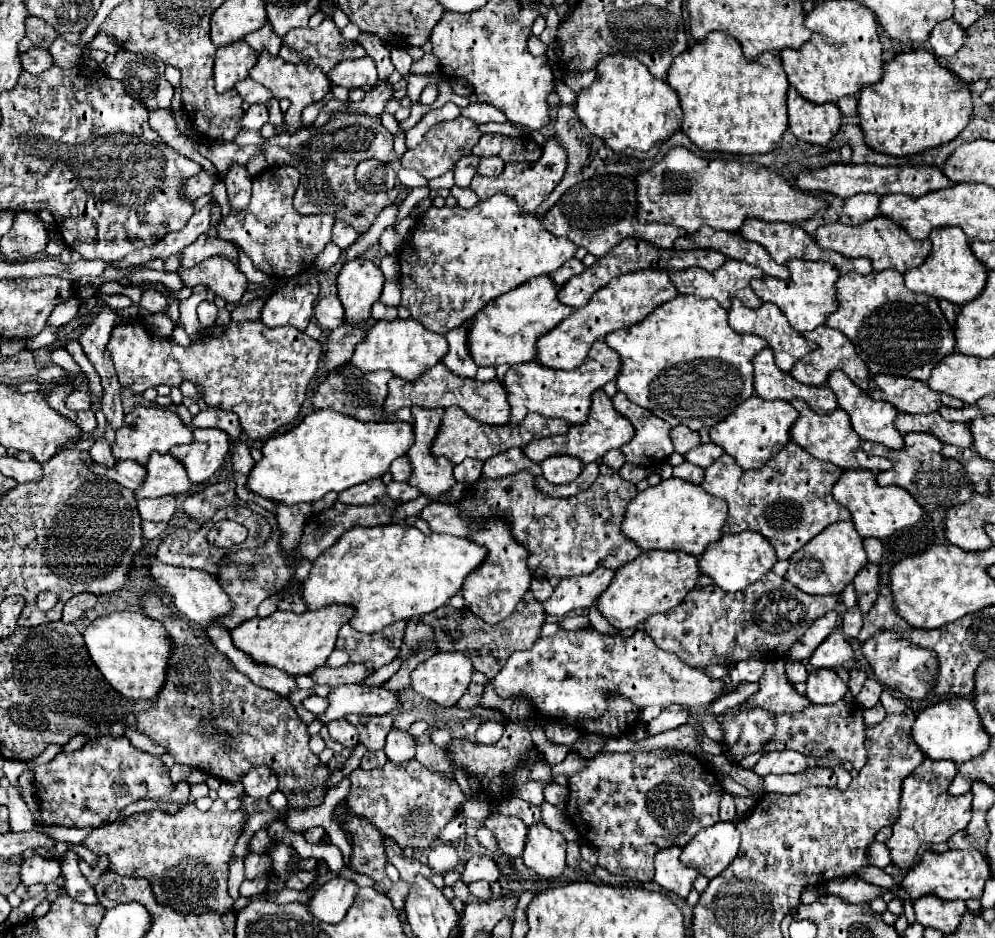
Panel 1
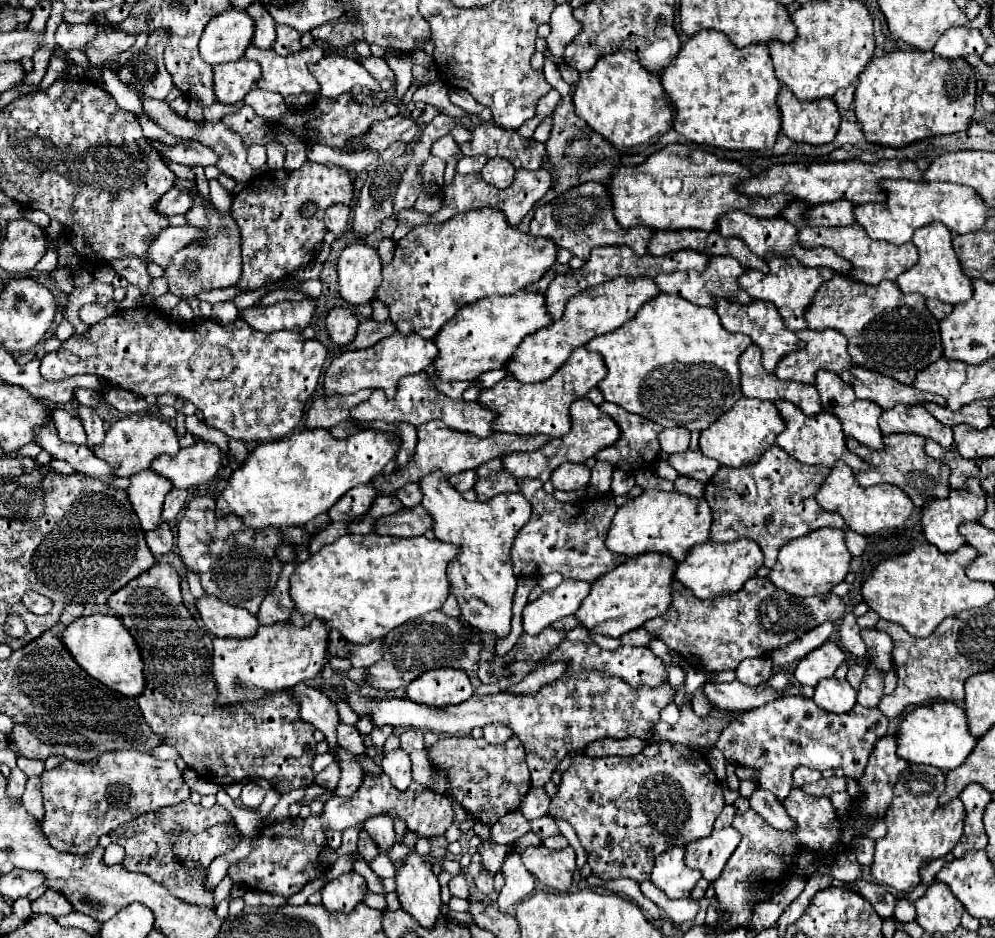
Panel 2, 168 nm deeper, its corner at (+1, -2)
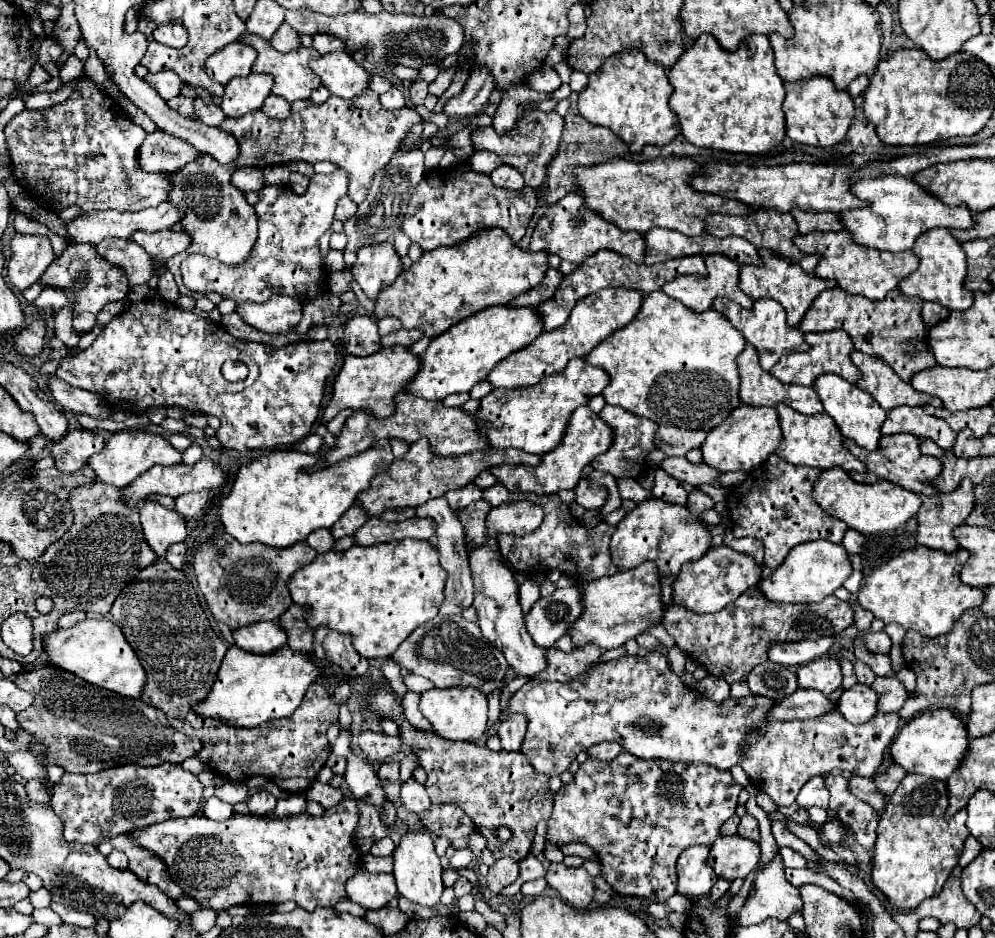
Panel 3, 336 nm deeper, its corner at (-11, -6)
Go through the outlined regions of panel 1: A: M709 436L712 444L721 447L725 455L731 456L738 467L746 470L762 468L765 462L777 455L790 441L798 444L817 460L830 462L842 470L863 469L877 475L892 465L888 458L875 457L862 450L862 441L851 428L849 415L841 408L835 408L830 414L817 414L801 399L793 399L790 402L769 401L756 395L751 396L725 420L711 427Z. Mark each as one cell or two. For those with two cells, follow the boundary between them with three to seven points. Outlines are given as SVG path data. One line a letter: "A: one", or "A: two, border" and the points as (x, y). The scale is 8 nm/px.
A: two, border (790, 402), (798, 412), (788, 431), (790, 440)

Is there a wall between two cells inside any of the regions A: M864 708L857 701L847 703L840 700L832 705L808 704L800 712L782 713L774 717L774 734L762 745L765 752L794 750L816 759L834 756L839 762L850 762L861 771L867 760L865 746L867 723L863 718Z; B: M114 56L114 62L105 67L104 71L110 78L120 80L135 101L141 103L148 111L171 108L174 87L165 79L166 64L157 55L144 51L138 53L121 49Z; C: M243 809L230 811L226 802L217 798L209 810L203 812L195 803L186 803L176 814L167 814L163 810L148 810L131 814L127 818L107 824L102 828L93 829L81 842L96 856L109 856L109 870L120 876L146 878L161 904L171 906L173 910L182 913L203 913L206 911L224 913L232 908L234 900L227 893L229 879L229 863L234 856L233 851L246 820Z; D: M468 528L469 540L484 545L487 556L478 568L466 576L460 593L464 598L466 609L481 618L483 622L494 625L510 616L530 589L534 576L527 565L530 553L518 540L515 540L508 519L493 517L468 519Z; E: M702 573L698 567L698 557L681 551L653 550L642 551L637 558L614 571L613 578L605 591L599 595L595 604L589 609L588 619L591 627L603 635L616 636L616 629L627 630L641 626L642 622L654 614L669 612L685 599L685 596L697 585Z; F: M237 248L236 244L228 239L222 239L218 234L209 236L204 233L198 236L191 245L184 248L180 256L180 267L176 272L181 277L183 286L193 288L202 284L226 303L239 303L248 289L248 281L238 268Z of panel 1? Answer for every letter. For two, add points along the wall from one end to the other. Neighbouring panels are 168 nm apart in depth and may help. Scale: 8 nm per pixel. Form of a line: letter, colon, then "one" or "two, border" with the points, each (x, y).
A: one
B: one
C: one
D: one
E: two, border (594, 605), (604, 617), (615, 629)
F: two, border (237, 263), (223, 255), (212, 255), (191, 267), (180, 267)

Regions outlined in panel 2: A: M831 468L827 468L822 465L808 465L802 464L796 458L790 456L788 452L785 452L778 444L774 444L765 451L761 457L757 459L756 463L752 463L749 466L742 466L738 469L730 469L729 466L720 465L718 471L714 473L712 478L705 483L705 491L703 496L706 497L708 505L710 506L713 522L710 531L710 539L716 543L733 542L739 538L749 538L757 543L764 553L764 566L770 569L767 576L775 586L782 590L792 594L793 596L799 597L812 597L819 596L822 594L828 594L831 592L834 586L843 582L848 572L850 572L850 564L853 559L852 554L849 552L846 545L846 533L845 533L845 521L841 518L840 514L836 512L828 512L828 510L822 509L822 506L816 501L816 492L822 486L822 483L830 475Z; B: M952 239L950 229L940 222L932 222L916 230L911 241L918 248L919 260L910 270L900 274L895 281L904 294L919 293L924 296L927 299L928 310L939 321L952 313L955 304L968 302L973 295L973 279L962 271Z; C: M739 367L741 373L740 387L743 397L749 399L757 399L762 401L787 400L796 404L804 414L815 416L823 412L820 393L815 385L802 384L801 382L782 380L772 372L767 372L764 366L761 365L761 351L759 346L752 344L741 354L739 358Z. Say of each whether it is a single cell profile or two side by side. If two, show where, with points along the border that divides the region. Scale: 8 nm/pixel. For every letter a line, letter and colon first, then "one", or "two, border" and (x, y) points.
A: two, border (844, 529), (819, 528), (802, 537), (788, 541), (779, 550), (777, 559), (770, 569)
B: two, border (927, 299), (935, 298), (953, 305)
C: one

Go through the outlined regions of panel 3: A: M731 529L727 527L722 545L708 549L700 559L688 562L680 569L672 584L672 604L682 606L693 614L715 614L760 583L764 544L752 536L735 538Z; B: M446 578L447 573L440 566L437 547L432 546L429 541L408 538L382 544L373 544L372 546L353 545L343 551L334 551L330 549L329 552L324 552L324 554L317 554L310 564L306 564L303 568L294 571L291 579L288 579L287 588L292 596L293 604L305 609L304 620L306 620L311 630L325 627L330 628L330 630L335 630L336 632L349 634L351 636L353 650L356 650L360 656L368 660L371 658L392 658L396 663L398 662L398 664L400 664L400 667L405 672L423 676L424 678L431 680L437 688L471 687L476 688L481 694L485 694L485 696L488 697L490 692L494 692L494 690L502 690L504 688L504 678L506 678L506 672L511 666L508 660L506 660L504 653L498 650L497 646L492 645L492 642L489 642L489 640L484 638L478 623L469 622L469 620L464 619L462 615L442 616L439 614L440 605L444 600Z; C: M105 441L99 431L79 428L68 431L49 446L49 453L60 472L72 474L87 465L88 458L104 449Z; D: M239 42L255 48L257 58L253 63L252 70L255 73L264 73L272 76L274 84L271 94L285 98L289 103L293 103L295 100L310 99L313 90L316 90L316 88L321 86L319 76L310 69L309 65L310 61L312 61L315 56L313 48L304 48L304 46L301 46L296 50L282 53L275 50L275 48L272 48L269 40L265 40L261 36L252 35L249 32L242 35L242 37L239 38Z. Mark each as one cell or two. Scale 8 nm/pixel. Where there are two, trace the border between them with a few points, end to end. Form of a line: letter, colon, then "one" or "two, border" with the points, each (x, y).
A: two, border (723, 544), (741, 553), (746, 553), (761, 565)
B: two, border (438, 612), (435, 616), (419, 625), (396, 648), (391, 657)
C: one
D: one

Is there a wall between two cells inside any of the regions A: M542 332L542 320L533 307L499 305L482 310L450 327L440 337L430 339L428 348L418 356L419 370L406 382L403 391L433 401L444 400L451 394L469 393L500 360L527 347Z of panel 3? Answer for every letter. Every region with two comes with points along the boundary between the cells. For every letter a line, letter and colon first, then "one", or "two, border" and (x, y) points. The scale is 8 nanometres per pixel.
A: one

